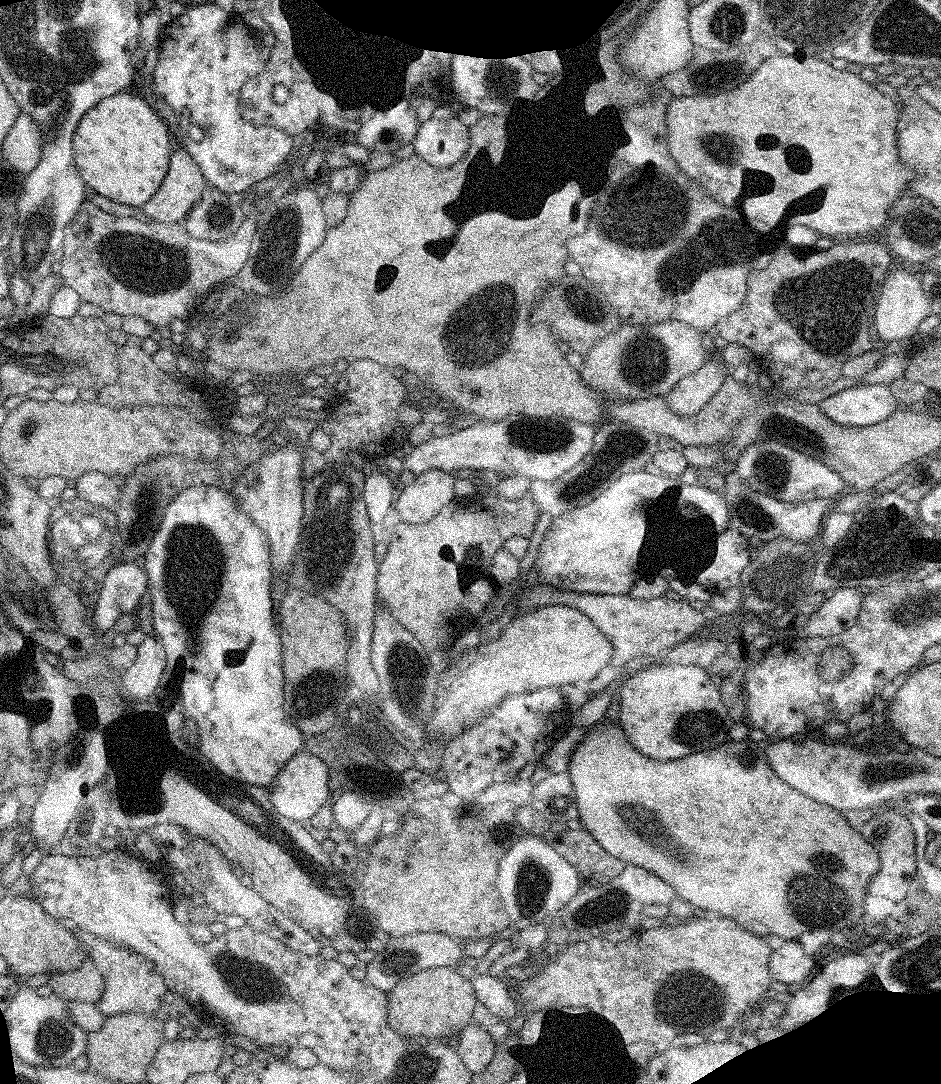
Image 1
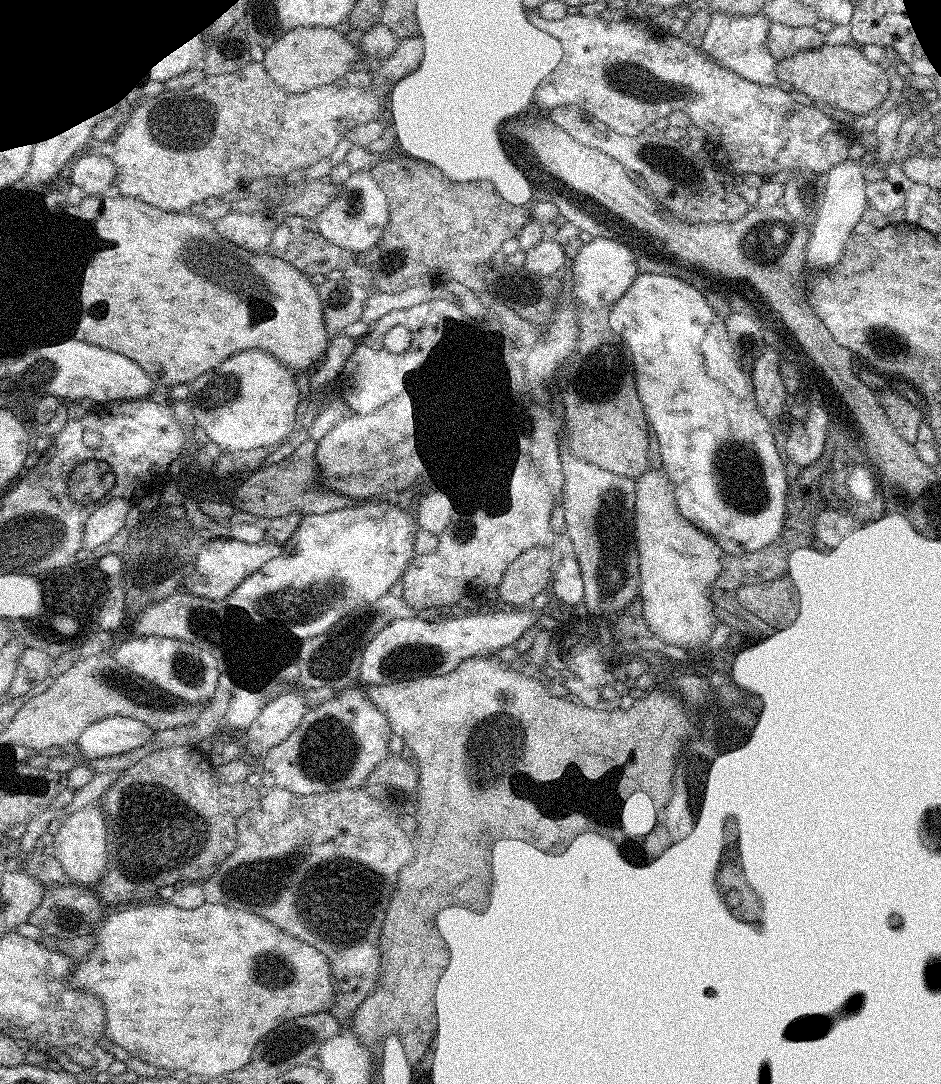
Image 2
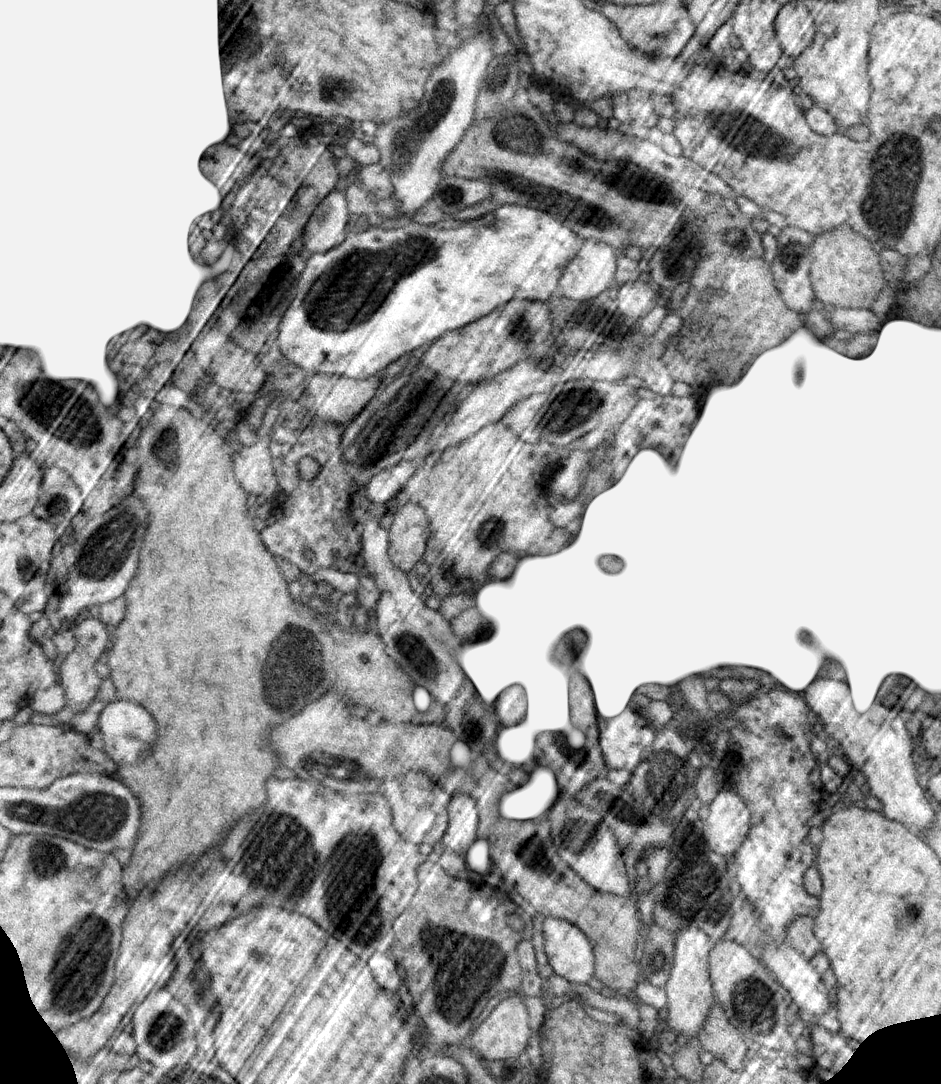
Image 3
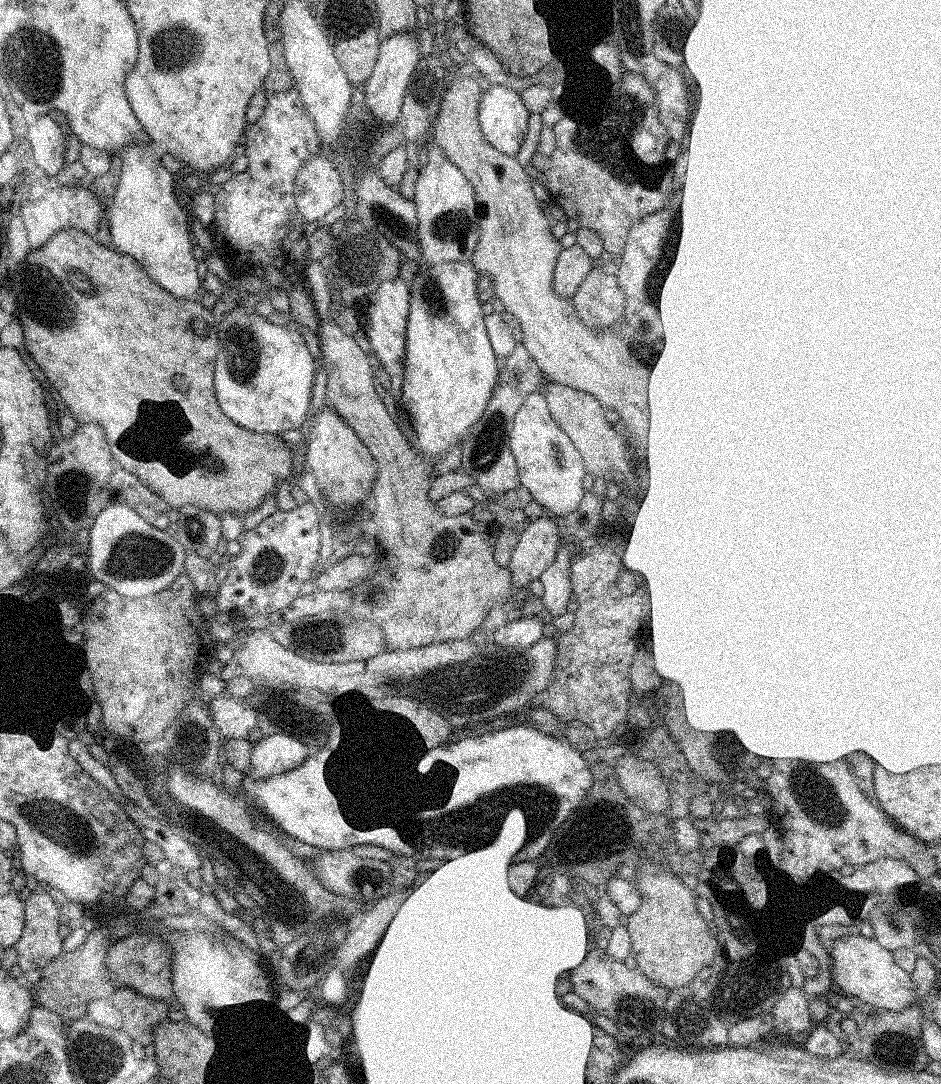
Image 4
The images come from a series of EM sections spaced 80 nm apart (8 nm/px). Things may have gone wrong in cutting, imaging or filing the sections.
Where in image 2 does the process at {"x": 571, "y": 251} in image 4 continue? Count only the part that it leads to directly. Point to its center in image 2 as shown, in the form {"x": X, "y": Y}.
{"x": 281, "y": 717}

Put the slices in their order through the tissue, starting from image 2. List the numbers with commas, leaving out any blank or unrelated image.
2, 1, 3, 4

